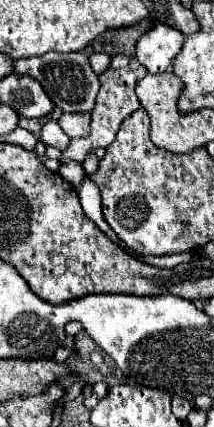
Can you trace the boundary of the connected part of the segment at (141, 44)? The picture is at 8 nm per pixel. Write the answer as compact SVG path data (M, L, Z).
M155 22L153 28L137 40L135 58L151 74L161 74L171 66L173 58L179 54L183 38L185 36L181 32L177 32L175 28L169 28L167 24L161 24L161 22Z

